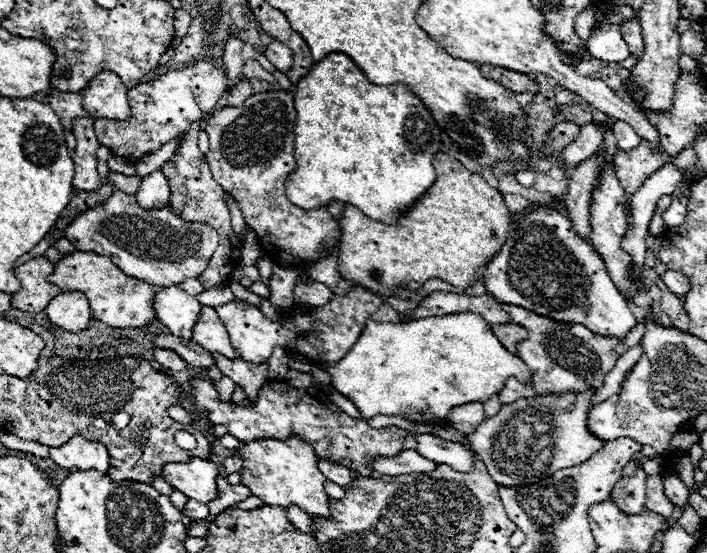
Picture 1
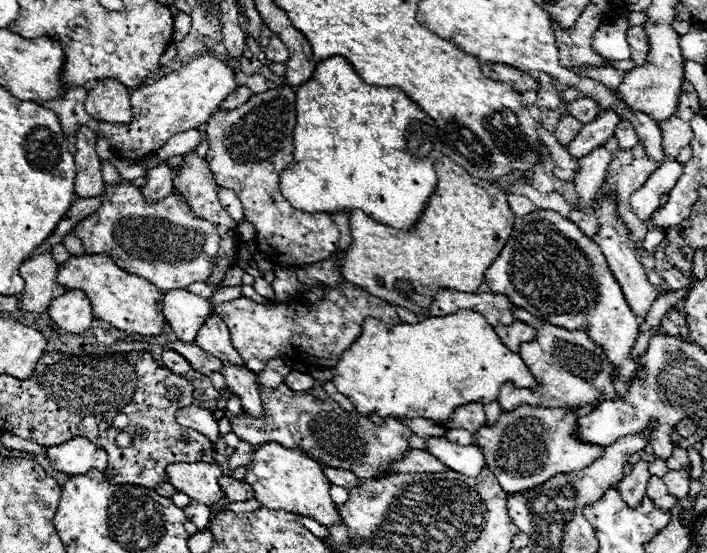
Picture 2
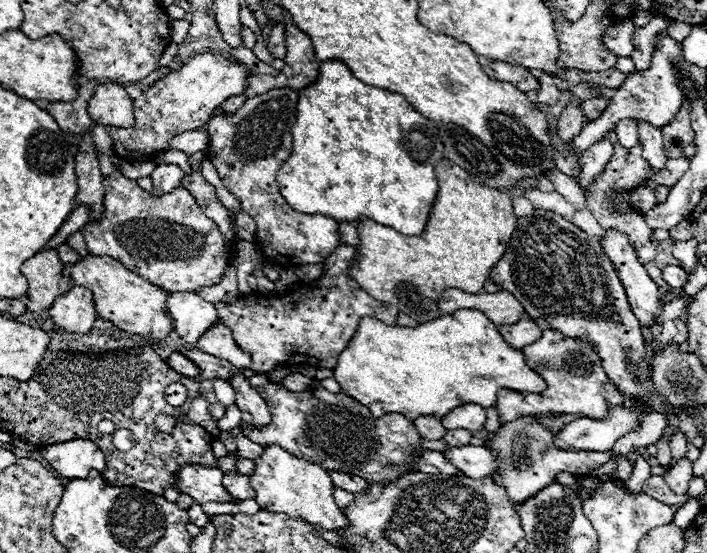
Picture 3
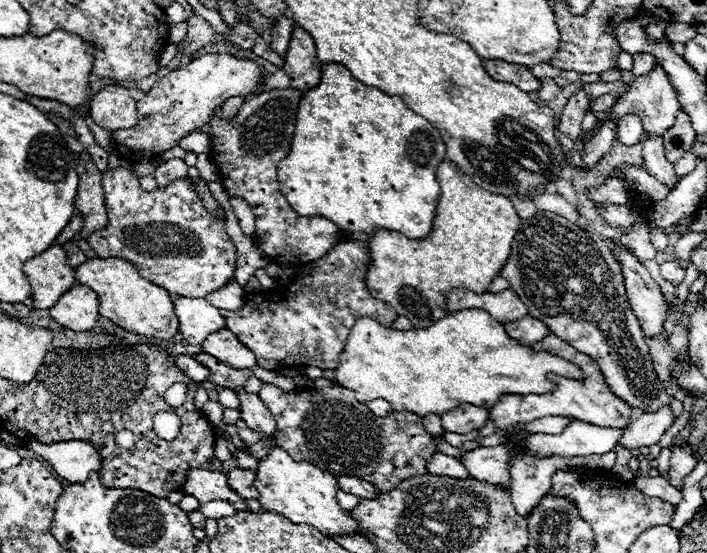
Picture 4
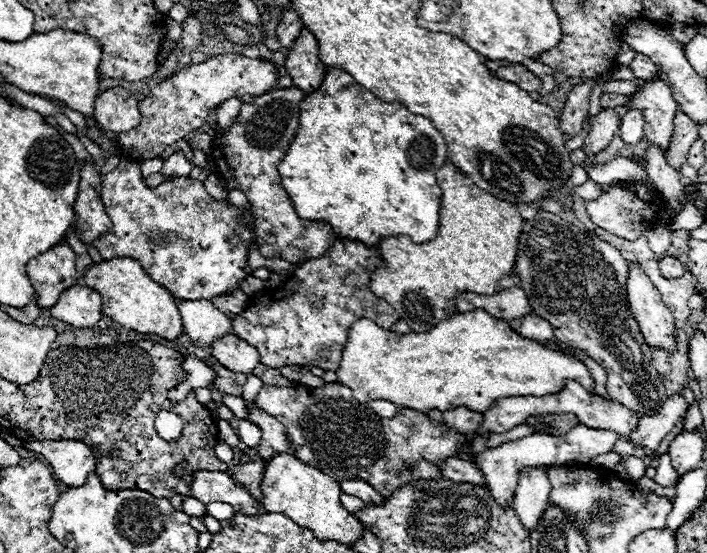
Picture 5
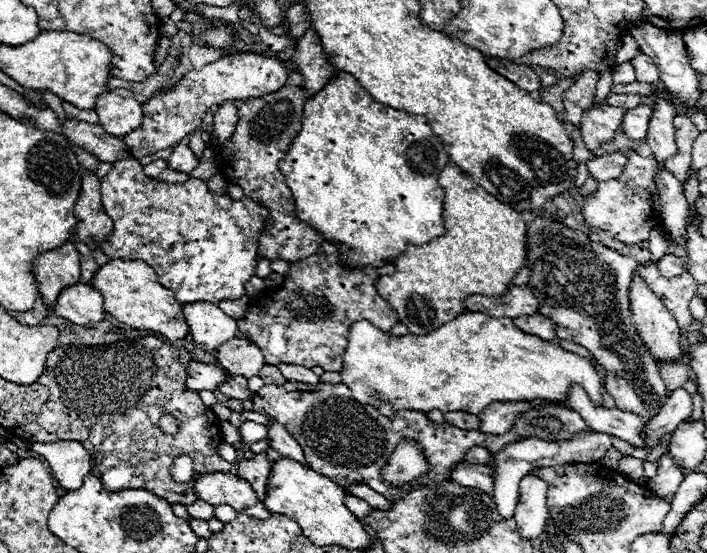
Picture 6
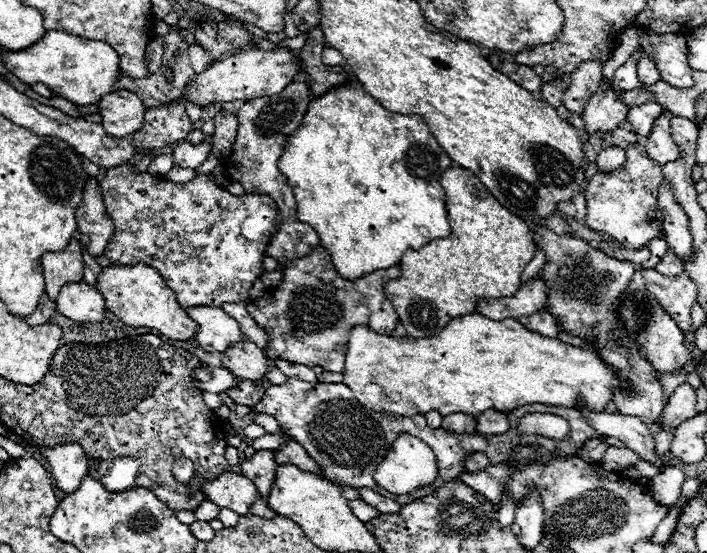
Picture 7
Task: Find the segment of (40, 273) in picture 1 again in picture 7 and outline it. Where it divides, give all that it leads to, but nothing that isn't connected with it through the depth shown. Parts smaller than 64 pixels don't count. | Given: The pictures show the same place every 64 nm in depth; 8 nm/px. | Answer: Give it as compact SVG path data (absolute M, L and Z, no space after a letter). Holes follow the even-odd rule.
M72 238L68 248L60 252L46 252L40 260L42 274L46 280L46 296L56 300L60 288L68 282L80 282L84 270L84 246Z

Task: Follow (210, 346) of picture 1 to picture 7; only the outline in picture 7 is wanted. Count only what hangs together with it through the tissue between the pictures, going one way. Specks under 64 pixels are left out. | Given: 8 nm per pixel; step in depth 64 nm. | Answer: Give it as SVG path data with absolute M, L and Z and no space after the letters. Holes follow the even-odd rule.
M242 340L234 344L230 350L226 350L222 354L222 364L240 380L254 380L254 382L262 380L270 368L270 362L262 352L262 348L258 348L248 340Z

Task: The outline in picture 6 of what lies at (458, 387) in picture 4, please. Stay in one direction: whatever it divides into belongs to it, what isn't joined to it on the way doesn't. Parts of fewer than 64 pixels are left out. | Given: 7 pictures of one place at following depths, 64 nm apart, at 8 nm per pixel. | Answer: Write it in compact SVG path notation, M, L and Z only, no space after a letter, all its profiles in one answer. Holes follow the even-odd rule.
M466 312L452 322L442 324L436 332L426 336L392 336L384 334L368 320L352 324L348 334L348 346L344 352L344 368L340 372L342 384L352 390L352 396L360 404L380 406L390 404L394 410L440 410L440 412L468 412L480 414L492 402L530 402L530 400L550 400L564 402L570 394L572 384L578 384L586 390L588 398L602 406L602 376L596 372L594 364L588 358L582 358L574 352L564 350L548 340L522 332L514 326L512 320L496 320L482 312Z

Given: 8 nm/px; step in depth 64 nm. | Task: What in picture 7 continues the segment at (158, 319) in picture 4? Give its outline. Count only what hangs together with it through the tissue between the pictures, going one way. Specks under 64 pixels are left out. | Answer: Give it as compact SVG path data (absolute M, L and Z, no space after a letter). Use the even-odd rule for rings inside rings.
M112 264L110 268L104 268L102 274L98 276L96 288L106 300L106 308L116 314L124 324L136 326L136 328L156 328L162 332L166 338L172 340L192 340L198 332L198 324L188 316L184 308L176 302L174 292L164 284L162 276L144 264L136 266L120 266Z

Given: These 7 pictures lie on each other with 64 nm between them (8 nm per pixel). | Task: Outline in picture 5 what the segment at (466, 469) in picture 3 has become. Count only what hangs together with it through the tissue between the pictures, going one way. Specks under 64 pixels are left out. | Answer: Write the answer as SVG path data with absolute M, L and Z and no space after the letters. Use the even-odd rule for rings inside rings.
M584 424L572 428L566 436L546 436L546 434L530 434L526 438L506 442L496 448L488 448L484 454L480 454L474 464L484 472L488 488L492 496L498 500L502 508L512 506L514 502L514 492L518 486L518 474L524 468L532 466L562 466L570 462L588 462L600 454L612 452L612 446L616 444L618 434L610 430L594 430Z

